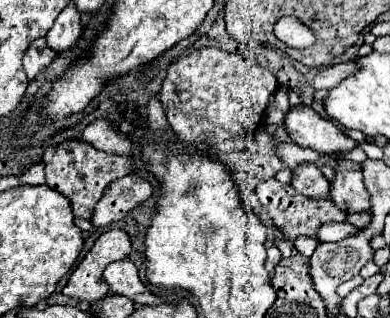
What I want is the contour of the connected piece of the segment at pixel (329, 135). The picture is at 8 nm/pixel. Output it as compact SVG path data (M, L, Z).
M305 105L291 107L283 117L283 127L291 141L297 141L297 145L305 145L307 149L317 149L319 153L349 151L357 145L337 123L319 117L319 113Z

